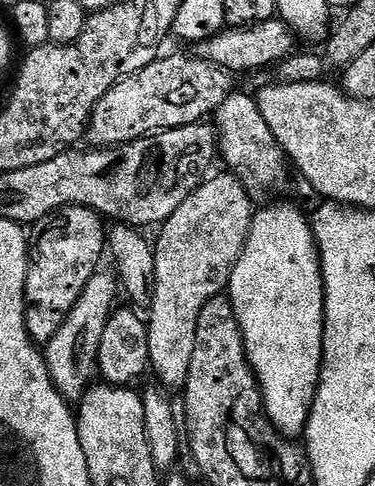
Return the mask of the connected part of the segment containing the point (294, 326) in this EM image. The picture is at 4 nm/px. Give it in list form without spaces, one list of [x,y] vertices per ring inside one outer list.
[[[274,202],[269,206],[259,207],[253,213],[246,244],[231,272],[228,295],[230,305],[234,308],[234,319],[242,331],[246,357],[262,392],[261,407],[264,409],[265,419],[269,420],[274,425],[274,431],[283,437],[298,438],[305,433],[306,423],[318,393],[318,383],[322,377],[326,291],[311,221],[307,213],[305,216],[300,209],[282,203],[286,202]]]

